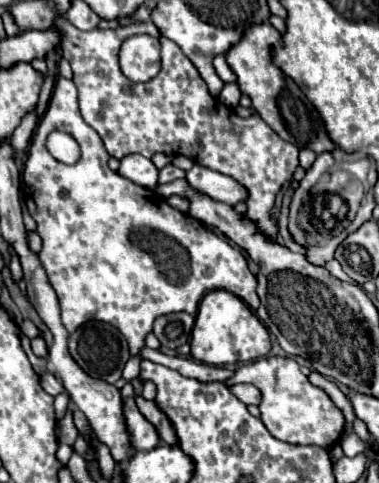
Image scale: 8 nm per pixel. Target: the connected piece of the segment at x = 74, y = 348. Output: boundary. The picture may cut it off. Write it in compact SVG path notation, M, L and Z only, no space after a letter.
M102 321L86 323L80 329L76 329L68 339L68 349L70 349L72 357L76 359L76 363L88 375L92 375L96 379L104 379L108 383L114 383L114 381L118 381L122 377L122 369L124 369L126 361L132 357L130 347L126 343L126 339L122 337L122 333L114 325L102 323Z

